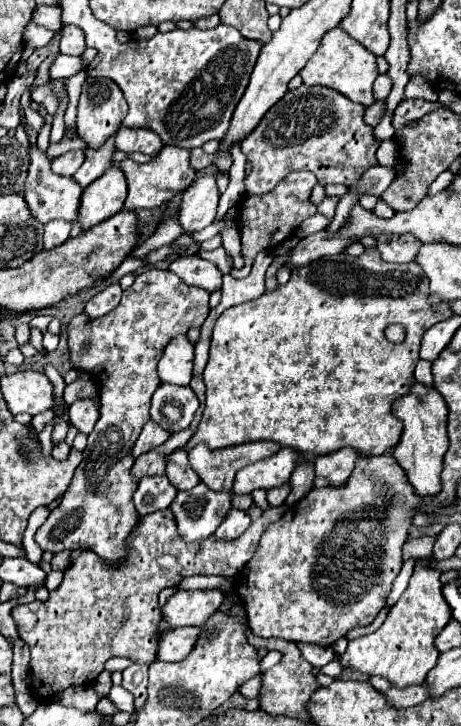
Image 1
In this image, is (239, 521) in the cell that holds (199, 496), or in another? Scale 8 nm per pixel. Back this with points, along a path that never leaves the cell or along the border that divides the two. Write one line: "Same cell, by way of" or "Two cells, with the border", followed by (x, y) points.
Two cells, with the border (214, 534), (215, 530), (218, 529), (218, 527), (222, 524), (223, 518), (226, 518), (227, 514), (233, 508)

